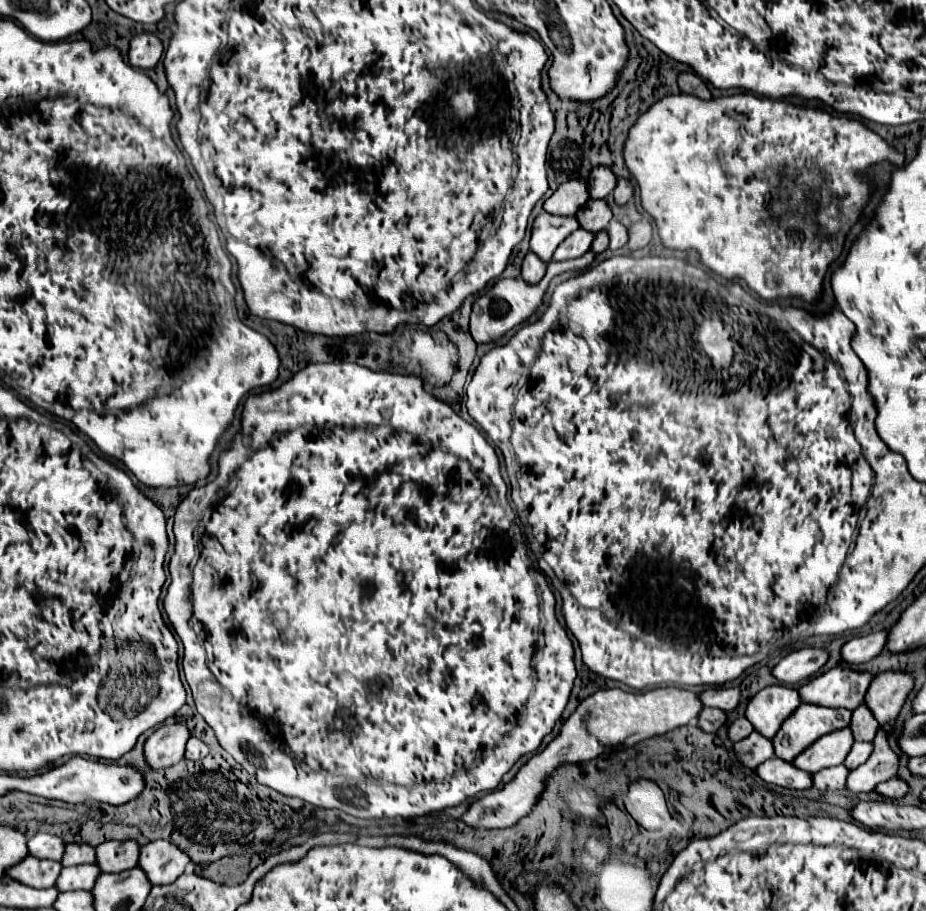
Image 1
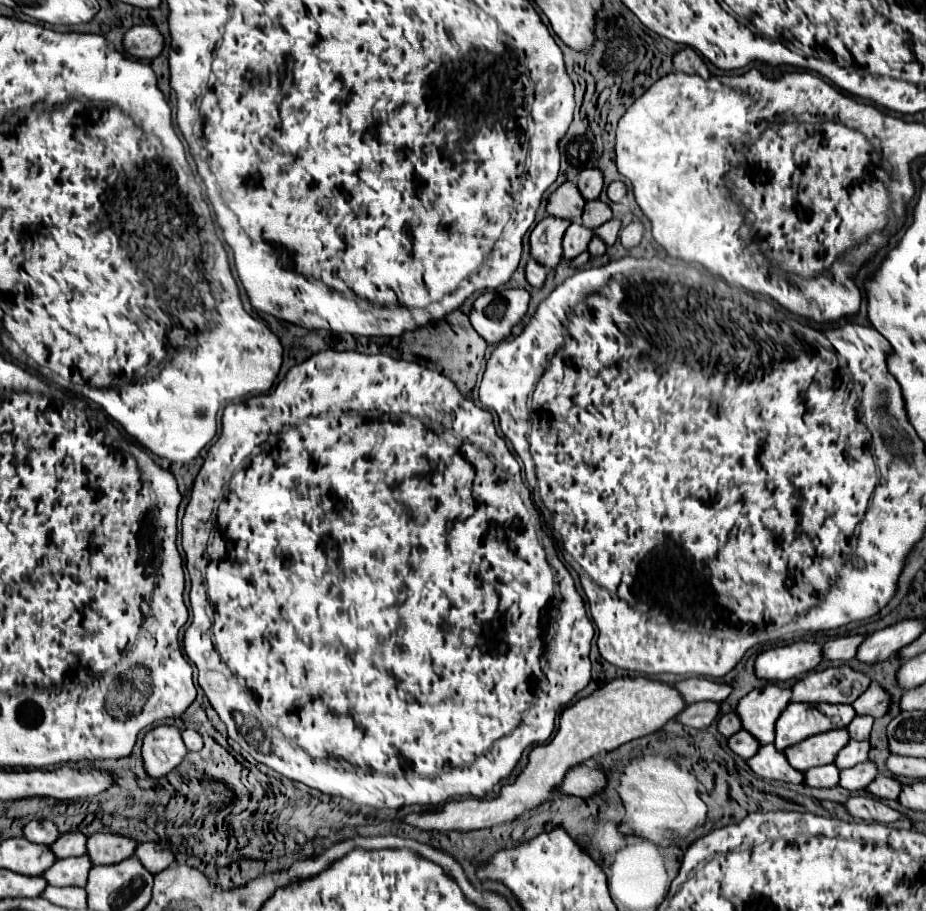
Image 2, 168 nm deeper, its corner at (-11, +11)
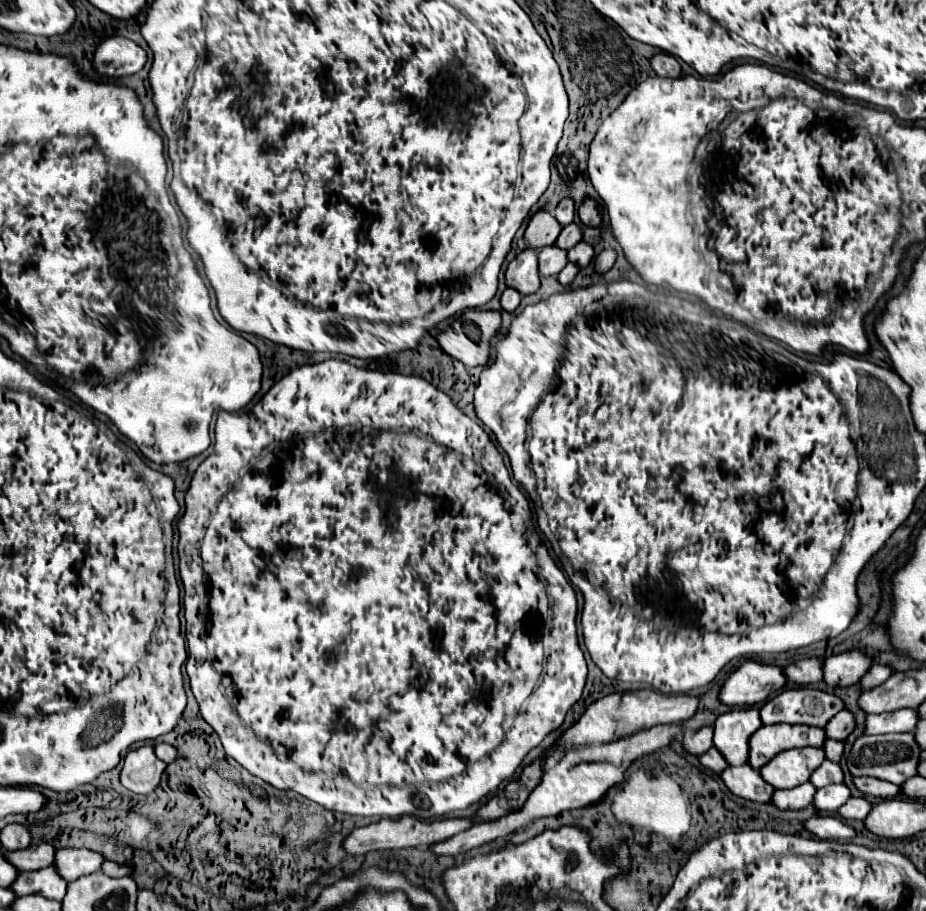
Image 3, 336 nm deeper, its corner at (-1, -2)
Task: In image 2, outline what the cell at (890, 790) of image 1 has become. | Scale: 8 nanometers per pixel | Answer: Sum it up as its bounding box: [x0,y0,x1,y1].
[867,776,903,800]

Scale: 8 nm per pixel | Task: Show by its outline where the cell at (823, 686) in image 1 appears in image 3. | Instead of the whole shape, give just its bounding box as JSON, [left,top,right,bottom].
[759,689,843,727]

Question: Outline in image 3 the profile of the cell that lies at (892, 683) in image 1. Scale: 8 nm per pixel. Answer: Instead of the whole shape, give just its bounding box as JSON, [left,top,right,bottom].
[825,711,855,741]

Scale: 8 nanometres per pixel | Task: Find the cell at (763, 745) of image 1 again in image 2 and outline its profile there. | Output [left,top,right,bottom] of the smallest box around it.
[729,730,761,760]

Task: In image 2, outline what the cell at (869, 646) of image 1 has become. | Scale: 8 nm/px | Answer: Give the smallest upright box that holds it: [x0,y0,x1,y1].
[823,634,865,660]

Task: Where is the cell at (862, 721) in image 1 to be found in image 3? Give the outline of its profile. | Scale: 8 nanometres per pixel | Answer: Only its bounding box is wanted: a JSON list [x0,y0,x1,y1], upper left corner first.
[823,739,843,761]

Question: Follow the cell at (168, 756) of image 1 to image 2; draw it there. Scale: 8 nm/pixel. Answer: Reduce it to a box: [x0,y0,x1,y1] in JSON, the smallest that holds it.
[143,726,187,778]

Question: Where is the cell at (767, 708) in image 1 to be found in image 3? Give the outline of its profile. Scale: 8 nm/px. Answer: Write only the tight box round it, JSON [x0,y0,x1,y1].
[713,709,761,765]

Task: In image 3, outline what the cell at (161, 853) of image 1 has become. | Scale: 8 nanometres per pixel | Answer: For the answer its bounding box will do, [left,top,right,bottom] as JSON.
[101,861,129,877]

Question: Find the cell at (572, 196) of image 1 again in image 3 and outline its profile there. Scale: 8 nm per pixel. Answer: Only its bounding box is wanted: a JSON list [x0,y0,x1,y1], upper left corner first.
[523,211,561,249]

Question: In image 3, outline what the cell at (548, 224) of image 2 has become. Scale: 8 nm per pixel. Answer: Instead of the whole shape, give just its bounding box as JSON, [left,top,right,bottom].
[505,249,539,295]

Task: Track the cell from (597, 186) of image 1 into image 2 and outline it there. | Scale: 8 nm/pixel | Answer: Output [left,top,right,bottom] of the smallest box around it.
[577,168,603,200]

